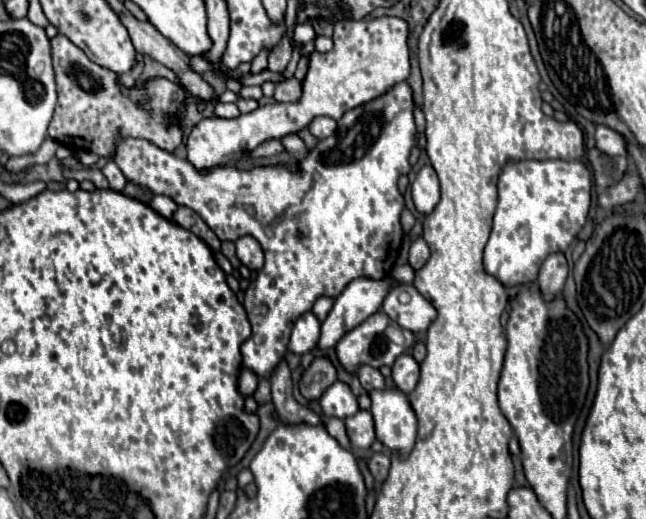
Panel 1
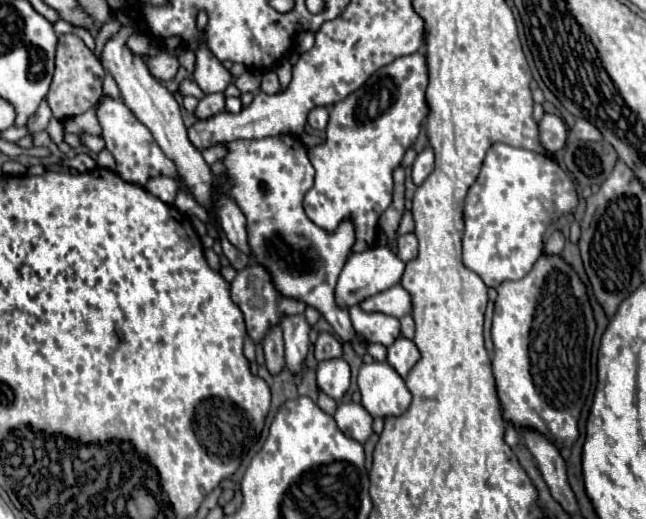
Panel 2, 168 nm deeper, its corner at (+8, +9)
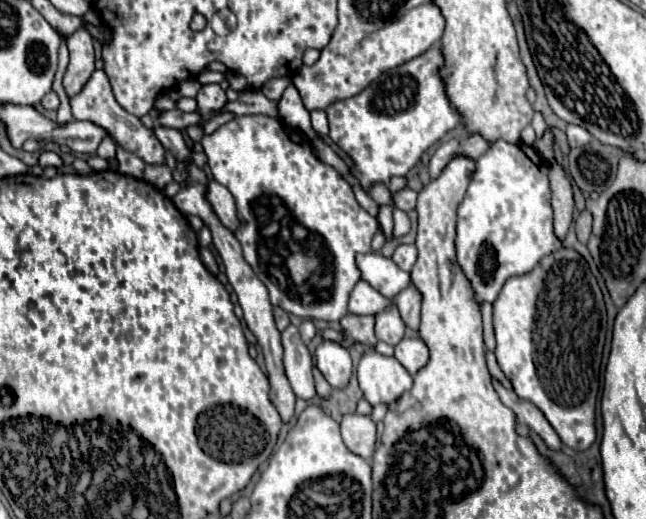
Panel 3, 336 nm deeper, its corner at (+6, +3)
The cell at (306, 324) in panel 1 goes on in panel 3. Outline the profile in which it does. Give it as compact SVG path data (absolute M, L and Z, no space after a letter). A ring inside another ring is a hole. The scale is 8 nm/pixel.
M289 325L283 331L283 347L285 347L285 371L287 379L295 391L295 395L303 401L313 401L317 397L315 383L313 383L313 359L305 343L301 343L299 329Z

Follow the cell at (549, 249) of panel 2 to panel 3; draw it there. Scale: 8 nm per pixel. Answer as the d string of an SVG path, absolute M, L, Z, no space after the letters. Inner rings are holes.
M559 163L551 165L549 181L551 181L551 203L555 213L555 235L563 239L573 221L573 209L575 209L571 181Z

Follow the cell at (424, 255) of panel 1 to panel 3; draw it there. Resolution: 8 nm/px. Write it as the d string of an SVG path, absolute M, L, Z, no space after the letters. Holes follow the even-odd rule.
M399 245L393 253L393 261L399 269L403 271L411 271L411 267L415 265L417 261L417 249L415 245Z

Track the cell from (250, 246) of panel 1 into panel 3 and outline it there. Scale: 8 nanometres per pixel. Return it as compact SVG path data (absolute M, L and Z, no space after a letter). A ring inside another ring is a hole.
M211 179L207 183L207 193L205 199L209 201L213 213L219 217L221 225L227 227L229 231L237 229L237 207L235 207L235 199L229 193L229 189L221 183L217 183L215 179Z

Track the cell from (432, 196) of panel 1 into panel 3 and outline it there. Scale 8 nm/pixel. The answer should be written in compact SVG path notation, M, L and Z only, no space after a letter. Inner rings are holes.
M471 133L471 135L465 135L465 137L457 137L453 141L447 141L443 143L435 155L431 157L429 161L429 173L431 173L431 179L439 177L441 171L447 167L447 163L455 157L467 157L467 159L479 159L485 151L489 149L489 141L483 139L479 133Z

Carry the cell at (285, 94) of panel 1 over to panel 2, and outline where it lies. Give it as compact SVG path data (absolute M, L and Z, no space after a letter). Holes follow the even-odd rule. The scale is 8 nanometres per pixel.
M269 71L269 73L265 73L263 75L263 83L261 83L261 91L263 93L277 93L281 89L281 83L279 83L279 79L277 79L277 75L273 73L273 71Z

